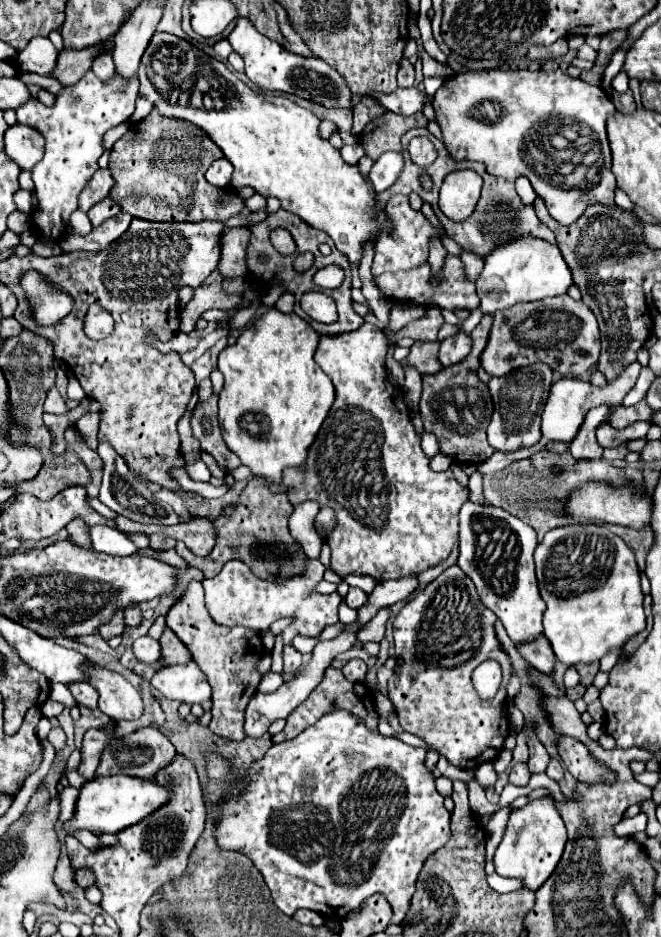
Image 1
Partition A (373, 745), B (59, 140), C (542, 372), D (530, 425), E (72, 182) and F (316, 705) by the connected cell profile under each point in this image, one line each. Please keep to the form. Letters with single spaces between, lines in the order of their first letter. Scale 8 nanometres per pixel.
A
B E
C D
F

